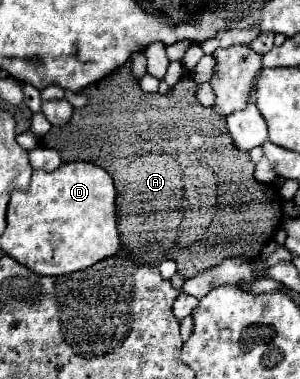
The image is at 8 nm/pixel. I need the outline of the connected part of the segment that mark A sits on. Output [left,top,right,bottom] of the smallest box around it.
[41,65,283,279]

